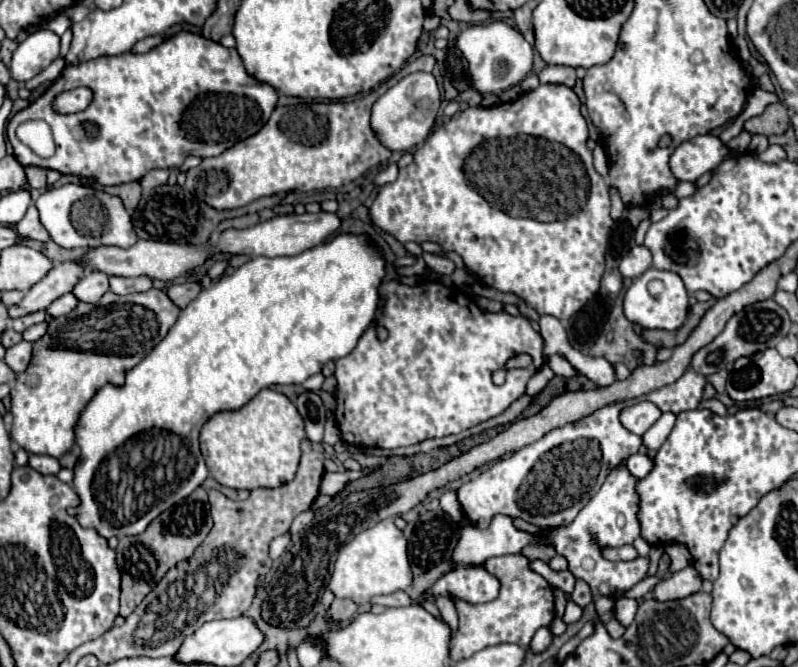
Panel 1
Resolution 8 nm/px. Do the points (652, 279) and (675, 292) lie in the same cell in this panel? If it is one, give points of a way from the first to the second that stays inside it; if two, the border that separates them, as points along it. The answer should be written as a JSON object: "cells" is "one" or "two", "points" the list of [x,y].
{"cells":"one","points":[[667,277]]}

